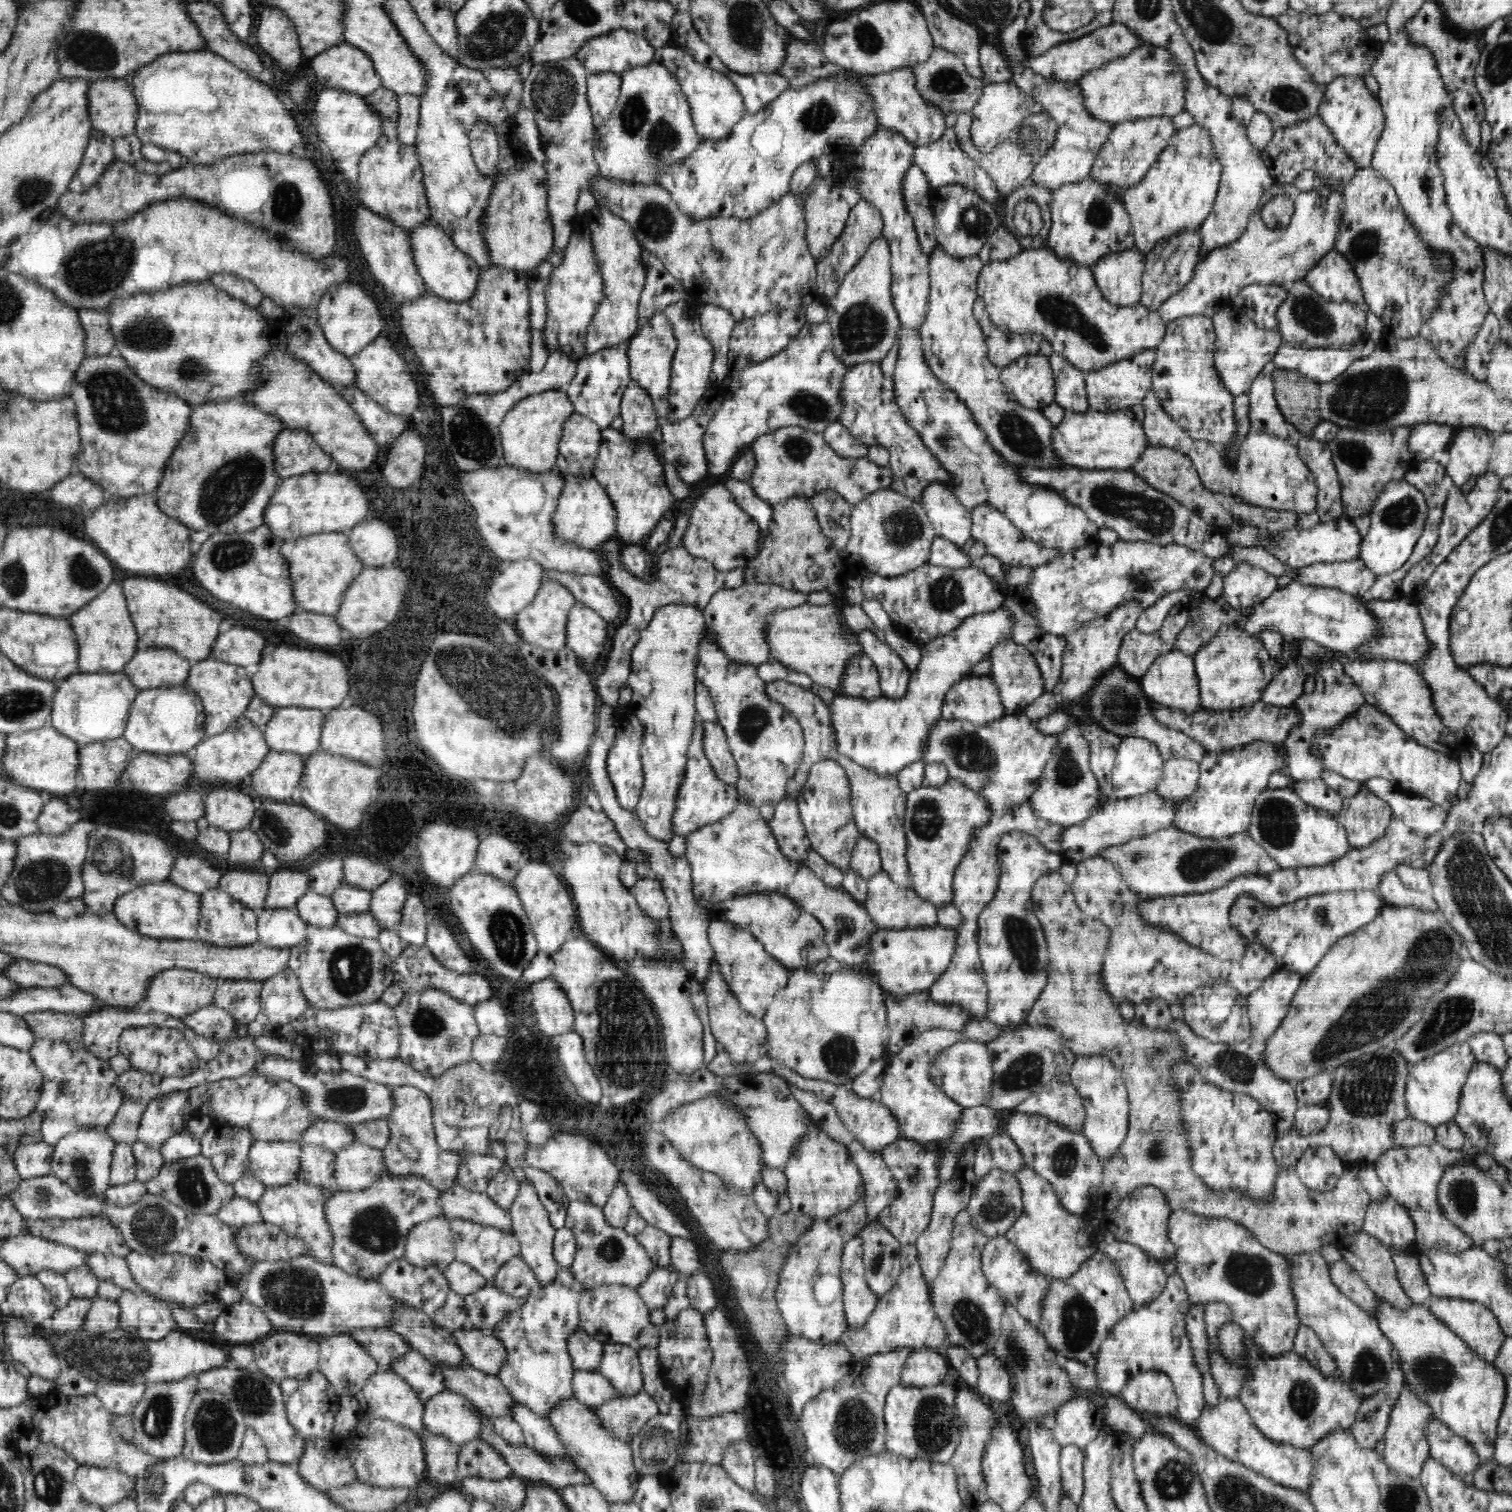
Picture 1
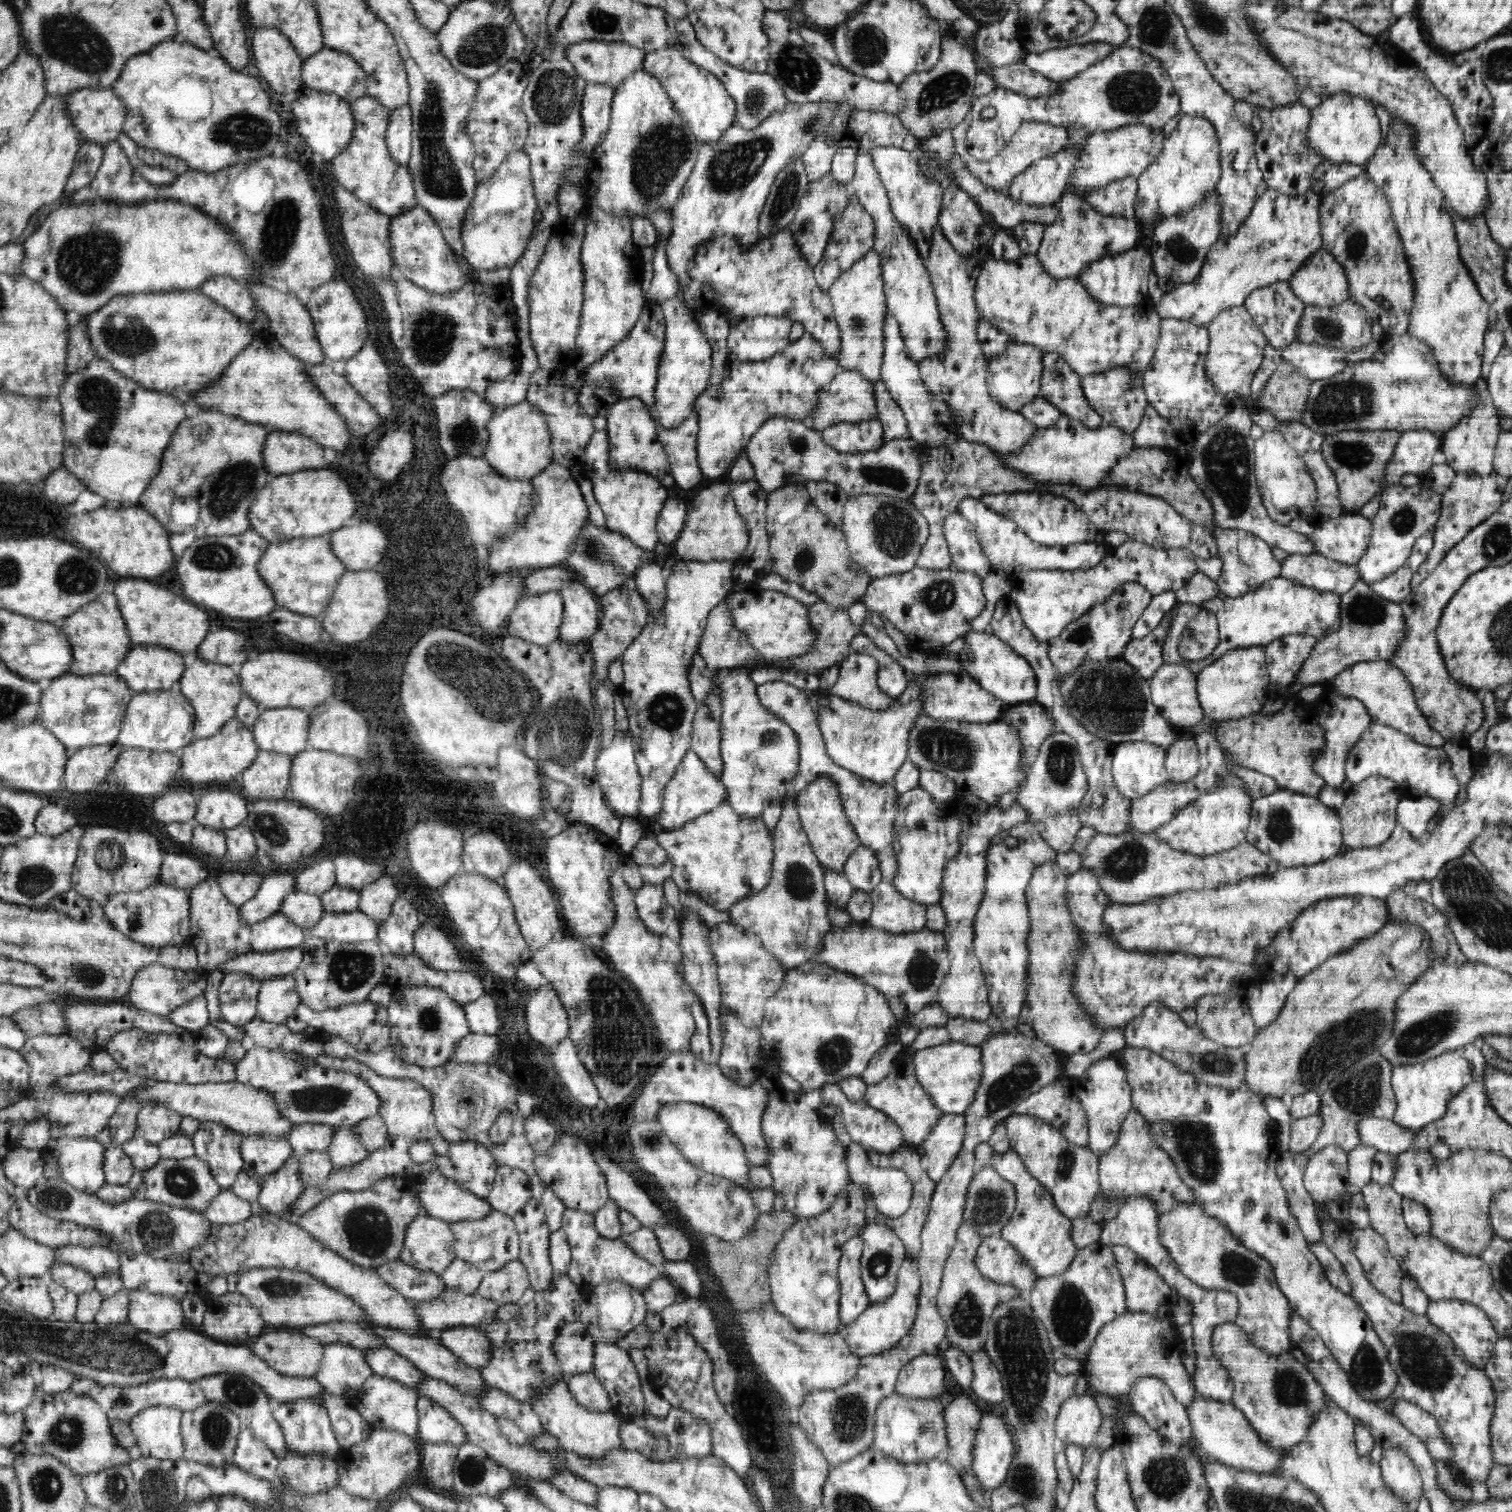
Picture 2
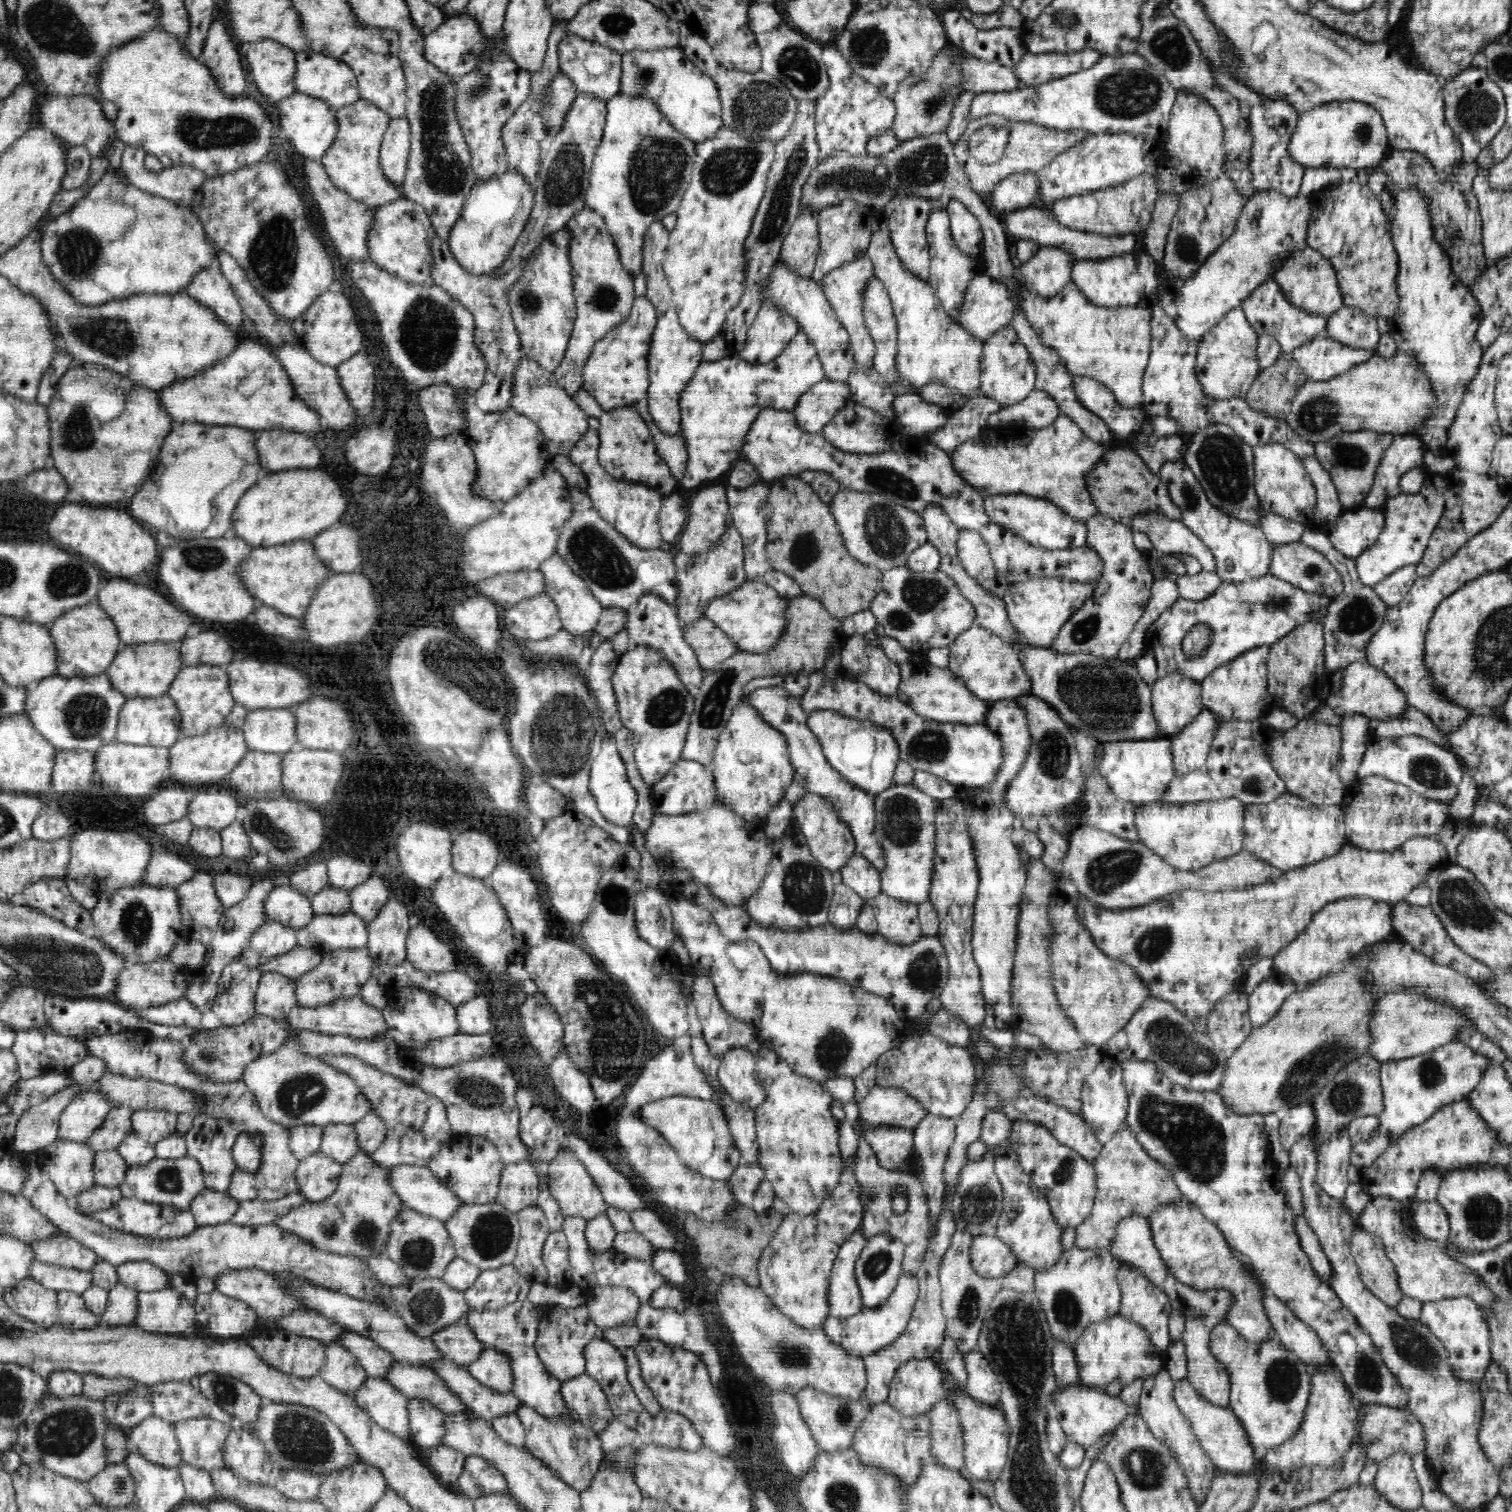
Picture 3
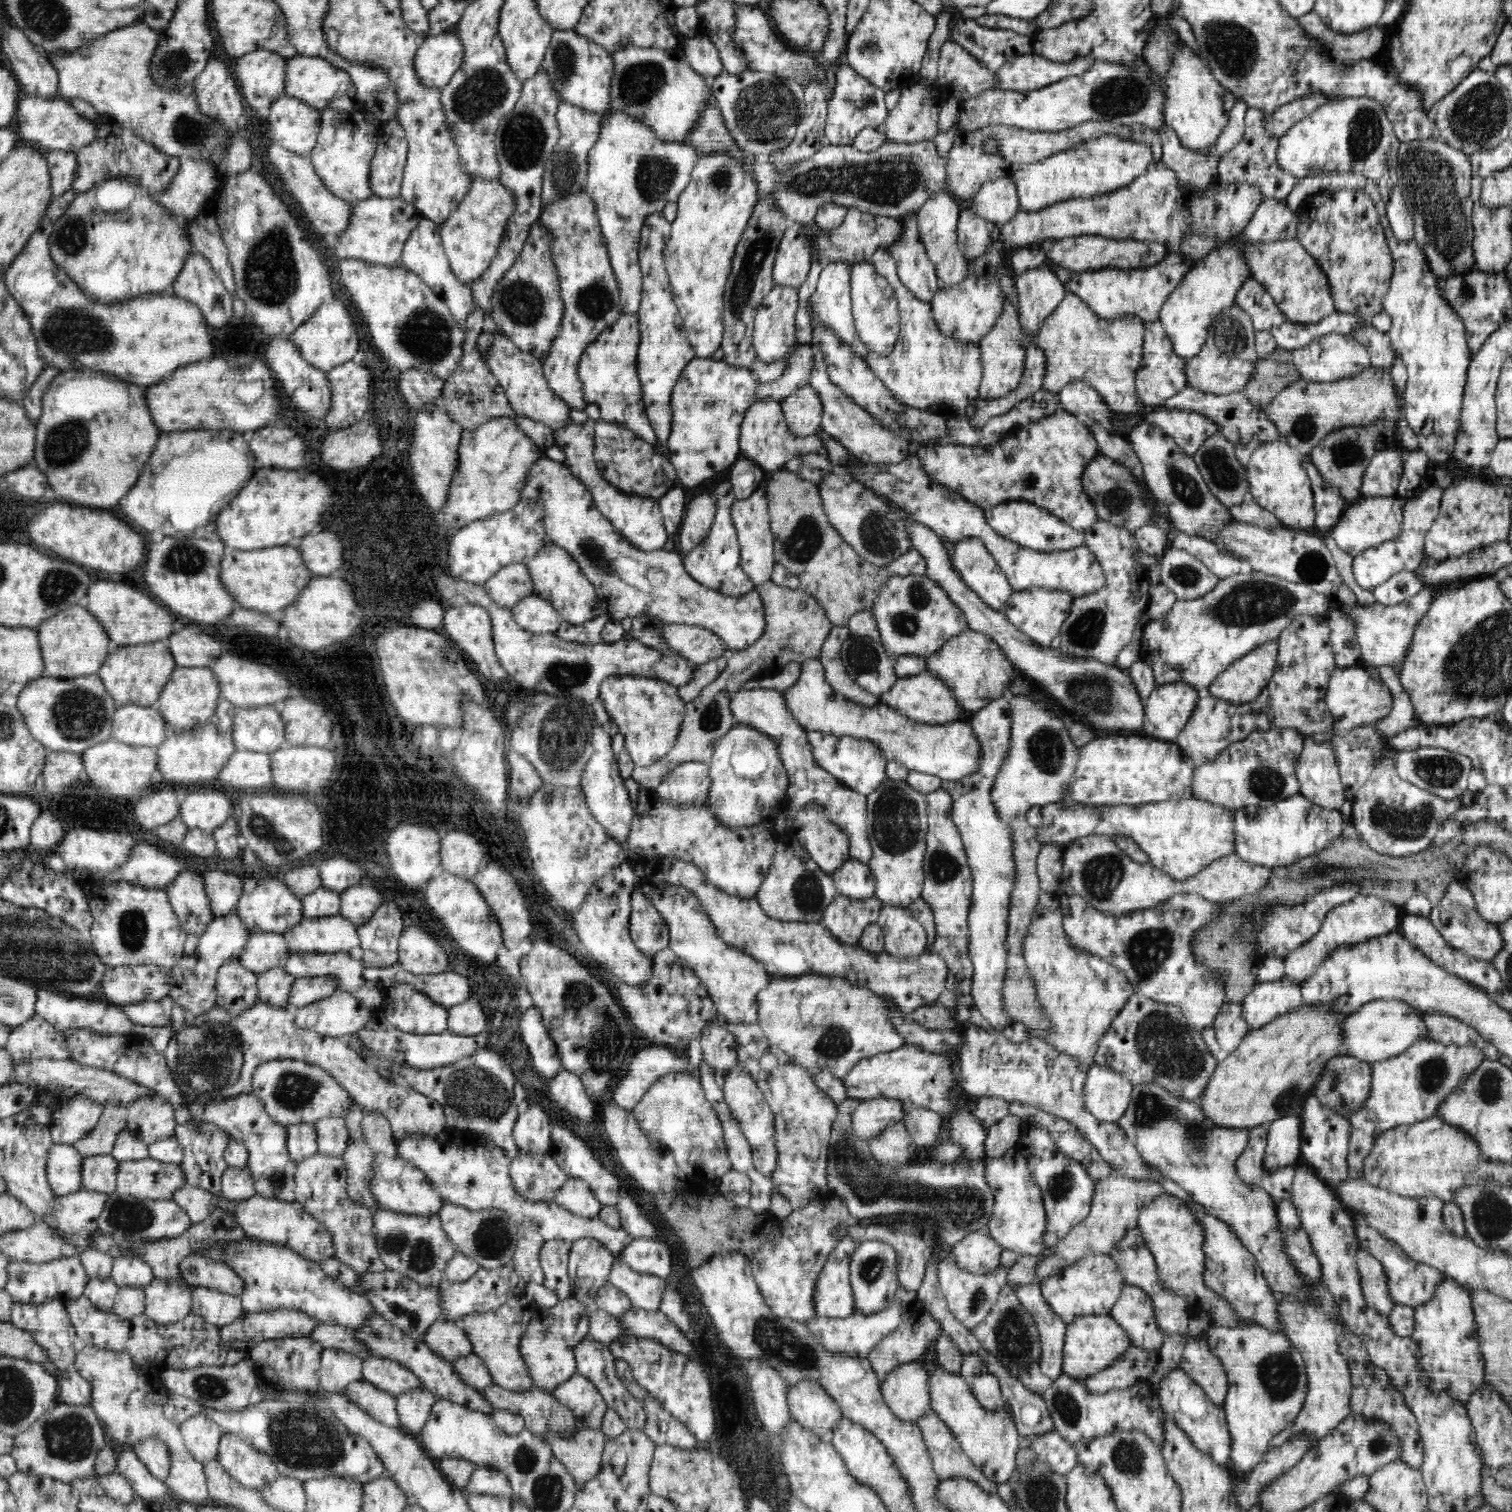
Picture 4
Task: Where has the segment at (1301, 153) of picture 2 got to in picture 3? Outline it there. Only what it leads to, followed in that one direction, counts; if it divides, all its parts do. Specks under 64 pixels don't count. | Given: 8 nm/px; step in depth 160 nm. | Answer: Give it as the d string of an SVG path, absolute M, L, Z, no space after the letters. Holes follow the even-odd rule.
M1215 74L1217 84L1230 91L1239 100L1241 116L1251 122L1251 133L1253 145L1251 148L1251 163L1249 168L1253 173L1253 188L1256 192L1261 190L1274 189L1287 197L1294 197L1301 192L1301 182L1305 167L1298 164L1289 153L1289 140L1292 138L1300 116L1288 101L1272 100L1258 94L1251 87L1244 87L1236 83L1234 79L1226 75Z

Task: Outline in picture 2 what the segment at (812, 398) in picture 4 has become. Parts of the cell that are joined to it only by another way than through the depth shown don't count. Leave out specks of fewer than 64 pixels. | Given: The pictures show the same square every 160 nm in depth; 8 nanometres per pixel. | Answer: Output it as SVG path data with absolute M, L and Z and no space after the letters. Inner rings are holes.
M857 369L838 370L837 376L832 382L817 394L820 401L820 408L817 409L815 415L809 419L808 424L817 431L823 431L829 426L834 426L839 422L849 422L860 424L872 419L879 420L878 400L876 400L876 392L874 381L864 378Z

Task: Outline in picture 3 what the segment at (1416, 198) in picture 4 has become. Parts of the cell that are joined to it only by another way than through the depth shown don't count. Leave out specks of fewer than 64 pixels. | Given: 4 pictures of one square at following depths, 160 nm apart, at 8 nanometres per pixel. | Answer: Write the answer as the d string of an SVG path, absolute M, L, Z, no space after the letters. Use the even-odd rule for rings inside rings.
M1391 149L1378 164L1378 171L1387 174L1392 182L1398 186L1415 184L1419 190L1425 193L1425 201L1428 203L1430 216L1435 230L1435 239L1450 257L1450 263L1454 275L1468 286L1474 286L1478 278L1489 269L1491 263L1486 259L1483 247L1482 219L1479 211L1479 202L1472 191L1472 179L1479 168L1477 158L1473 162L1460 165L1455 172L1455 183L1440 182L1438 175L1434 173L1430 161L1426 161L1424 155L1414 151Z

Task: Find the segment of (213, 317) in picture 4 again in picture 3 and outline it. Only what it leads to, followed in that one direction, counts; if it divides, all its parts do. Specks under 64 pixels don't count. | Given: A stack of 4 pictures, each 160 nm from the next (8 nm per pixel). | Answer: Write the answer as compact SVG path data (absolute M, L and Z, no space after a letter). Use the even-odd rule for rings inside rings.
M212 267L196 274L184 292L211 308L226 325L232 324L231 328L241 330L245 312L228 279L218 268Z

